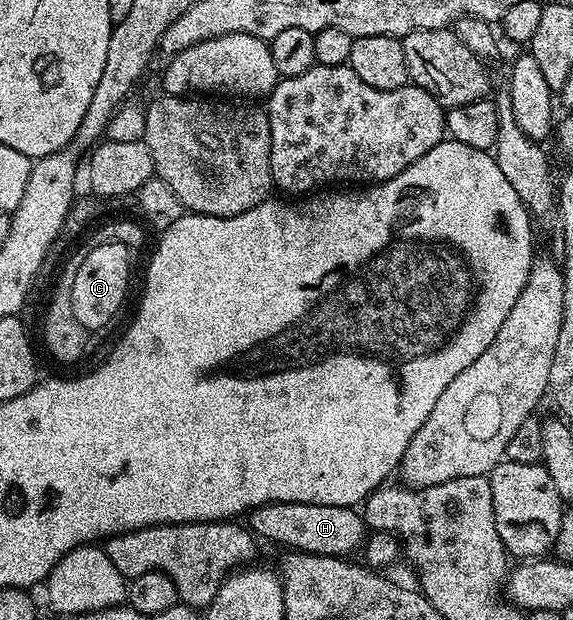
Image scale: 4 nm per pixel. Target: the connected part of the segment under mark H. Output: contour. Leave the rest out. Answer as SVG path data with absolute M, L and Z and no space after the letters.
M278 502L277 504L264 504L261 508L254 508L247 513L246 524L253 533L256 532L264 540L272 544L281 544L281 549L309 552L319 556L351 557L352 551L359 549L366 539L366 525L364 517L355 507L342 506L314 506L302 502Z

